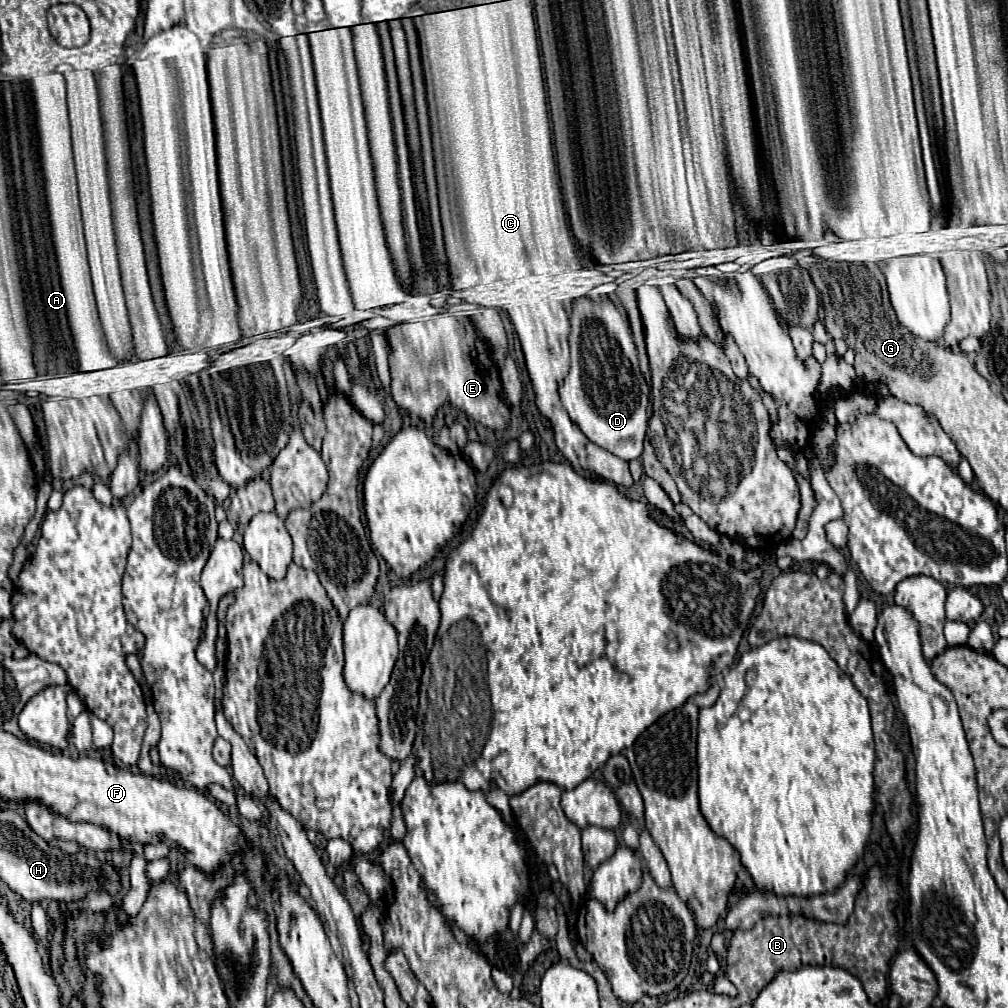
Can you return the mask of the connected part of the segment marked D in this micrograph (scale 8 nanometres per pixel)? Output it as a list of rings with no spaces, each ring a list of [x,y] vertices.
[[[578,298],[574,300],[570,322],[572,330],[568,340],[572,366],[560,386],[562,404],[568,410],[570,420],[578,424],[590,442],[626,462],[636,460],[642,454],[648,430],[650,386],[640,370],[628,316],[608,298],[602,302]]]

